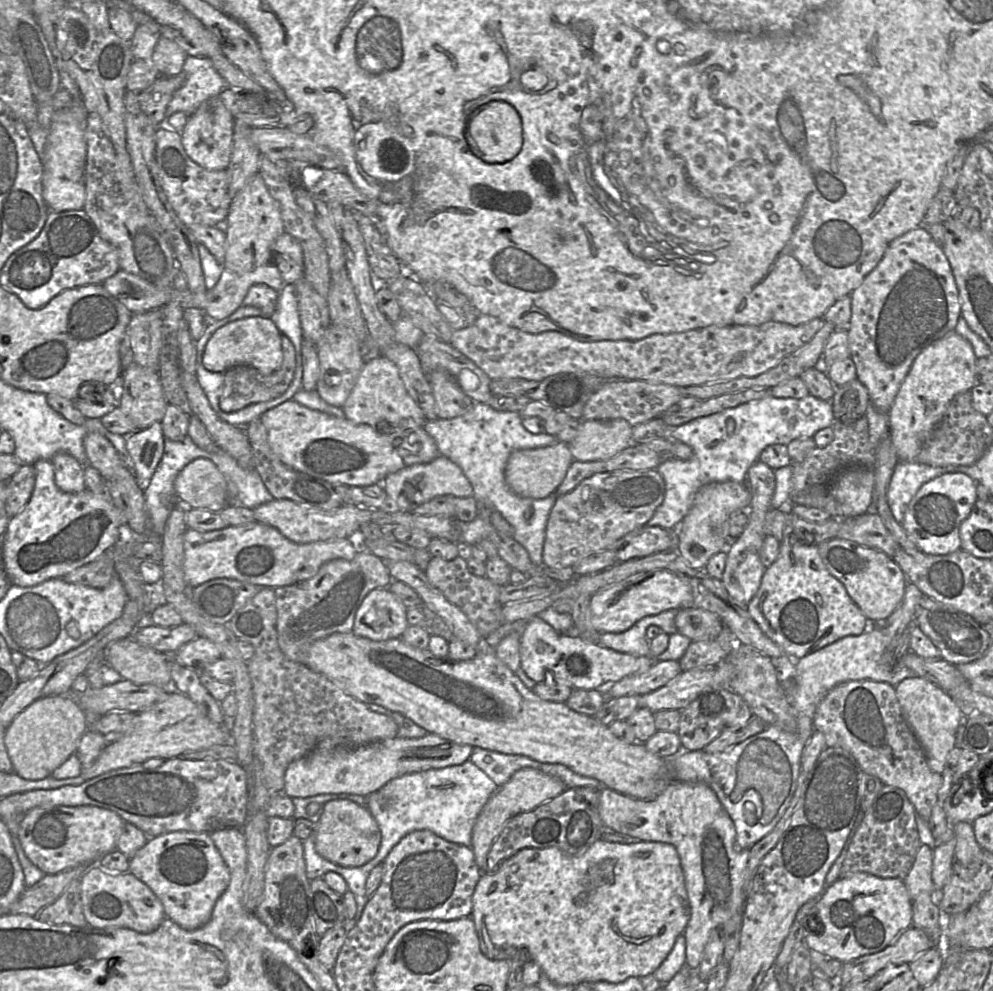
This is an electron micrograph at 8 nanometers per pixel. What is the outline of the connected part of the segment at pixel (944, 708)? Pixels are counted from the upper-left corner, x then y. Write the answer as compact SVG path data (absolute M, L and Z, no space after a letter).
M918 676L902 680L896 686L896 695L906 722L925 752L928 766L932 771L941 774L948 753L955 747L957 729L963 717L962 711L946 692Z

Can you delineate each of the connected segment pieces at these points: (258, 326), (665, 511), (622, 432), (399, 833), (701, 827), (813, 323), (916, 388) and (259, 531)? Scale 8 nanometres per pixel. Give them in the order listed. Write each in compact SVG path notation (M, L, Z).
M247 317L219 328L207 342L203 366L210 372L224 373L235 366L252 366L263 375L278 370L283 362L281 333L270 318Z
M811 394L801 399L776 398L771 395L721 412L699 417L672 430L669 438L690 446L693 455L688 460L669 458L656 470L665 483L663 502L656 509L647 527L660 527L677 531L688 513L696 492L711 482L735 481L746 483L748 469L761 452L770 445L788 445L799 438L813 437L818 431L832 427L834 422L831 401L821 400Z
M624 419L585 420L577 436L567 444L574 460L608 460L633 445L632 426Z
M467 760L461 765L449 766L440 769L429 769L394 778L378 791L365 797L366 800L364 805L375 819L381 833L381 843L376 856L366 864L355 868L344 868L326 860L320 856L315 849L316 832L314 824L314 830L310 836L302 841L307 878L311 881L321 878L327 872L335 872L342 876L345 880L347 887L353 893L357 904L357 911L354 918L346 921L342 925L346 933L348 933L360 920L363 909L369 899L366 894L365 884L371 870L376 865L381 864L384 861L392 848L403 837L416 830L429 830L449 842L471 848L472 829L475 821L484 805L497 789L498 786L470 760Z
M673 781L653 800L635 799L602 787L599 790L599 814L607 830L640 841L669 843L676 848L690 905L690 917L682 933L685 938L685 968L697 970L711 931L743 910L746 901L743 884L748 850L737 845L734 823L717 795L703 782Z
M478 313L472 325L453 331L450 345L471 359L491 380L541 381L559 373L589 373L689 387L765 373L808 343L823 323L824 319L818 317L796 326L775 321L760 325L710 325L679 333L653 334L640 340L583 342L557 331L524 332L496 317Z
M954 330L925 347L914 359L889 410L889 437L898 461L915 462L924 443L940 423L950 401L961 392L970 391L977 383L976 359L971 343Z
M258 521L206 532L187 528L183 538L184 577L192 588L215 578L230 578L269 588L287 586L312 578L318 573L321 566L330 560L352 560L359 549L365 549L360 531L355 532L356 539L357 544L354 544L349 538L298 544L283 536L276 528Z

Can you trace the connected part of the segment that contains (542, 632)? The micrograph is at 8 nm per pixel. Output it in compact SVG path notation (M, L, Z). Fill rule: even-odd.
M533 617L520 635L521 669L536 684L549 682L566 684L572 689L600 690L623 678L647 671L655 662L650 656L632 656L556 632L550 625Z

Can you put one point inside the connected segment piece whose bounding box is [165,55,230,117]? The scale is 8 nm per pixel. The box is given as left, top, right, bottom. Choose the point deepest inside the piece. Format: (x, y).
(202, 82)

